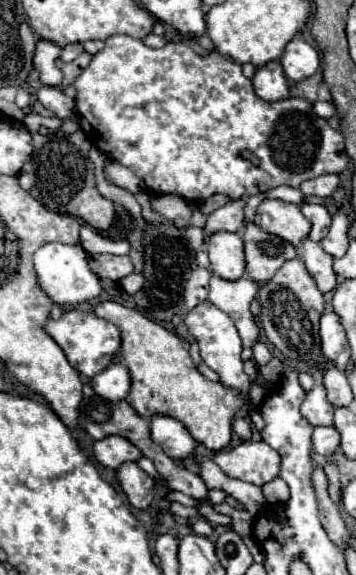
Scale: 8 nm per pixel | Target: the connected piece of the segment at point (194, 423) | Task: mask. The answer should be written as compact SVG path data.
M106 300L94 306L94 314L118 326L122 334L120 356L124 358L132 378L128 402L140 416L148 418L150 412L162 412L166 416L172 416L186 426L186 430L196 442L202 442L210 450L218 450L230 444L232 420L242 405L250 404L256 407L263 401L266 389L256 382L254 361L244 362L244 371L250 378L250 387L242 397L222 382L212 382L204 378L196 370L188 350L182 346L182 340L174 332L168 332L166 328L156 324L154 320L142 316L138 310Z

